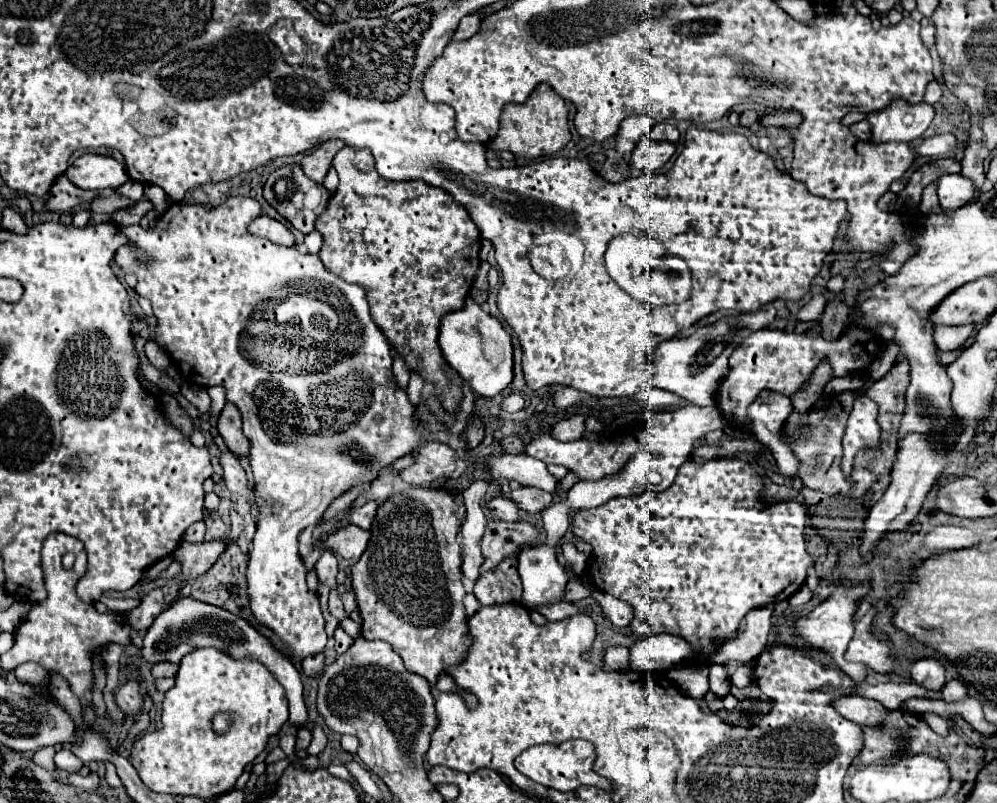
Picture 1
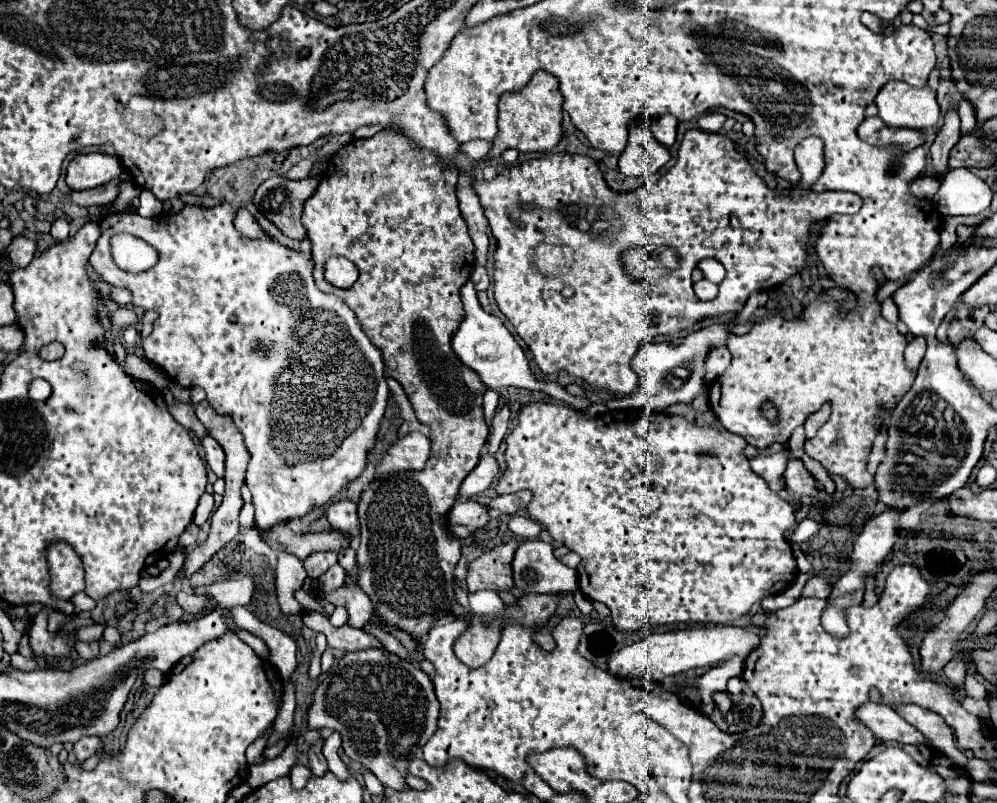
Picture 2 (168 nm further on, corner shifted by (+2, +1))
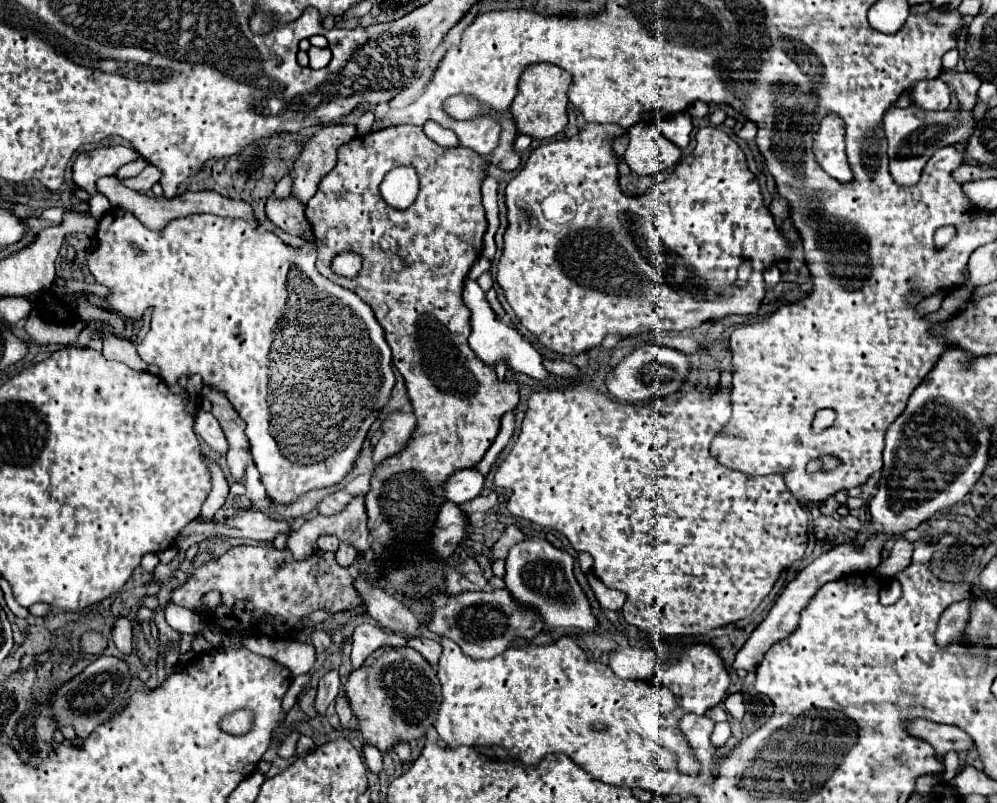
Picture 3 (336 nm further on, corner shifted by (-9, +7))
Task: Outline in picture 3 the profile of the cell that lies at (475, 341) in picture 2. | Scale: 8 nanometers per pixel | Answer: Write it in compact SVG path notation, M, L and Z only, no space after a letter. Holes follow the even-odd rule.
M467 279L465 281L465 291L463 291L463 301L469 305L471 309L471 337L469 337L469 347L475 351L475 355L491 365L497 367L499 363L505 363L509 369L513 369L515 373L523 373L529 375L537 381L545 381L551 377L551 373L545 369L543 365L543 357L533 349L533 345L529 343L529 339L525 339L517 329L505 325L495 311L489 307L487 299L485 299L485 291L479 287L479 283L475 279Z

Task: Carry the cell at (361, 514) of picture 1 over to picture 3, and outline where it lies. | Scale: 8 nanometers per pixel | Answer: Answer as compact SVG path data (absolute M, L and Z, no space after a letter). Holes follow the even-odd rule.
M341 489L341 491L325 497L325 499L319 503L317 509L319 509L321 515L335 515L335 513L341 513L341 511L349 505L349 501L351 501L351 495L349 495L345 489Z

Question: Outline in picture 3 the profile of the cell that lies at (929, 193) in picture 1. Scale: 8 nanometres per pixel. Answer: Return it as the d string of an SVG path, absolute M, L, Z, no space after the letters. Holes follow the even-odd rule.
M944 69L939 78L955 89L957 101L959 101L959 111L971 111L977 103L977 89L981 85L979 77L971 71L957 73L957 71Z

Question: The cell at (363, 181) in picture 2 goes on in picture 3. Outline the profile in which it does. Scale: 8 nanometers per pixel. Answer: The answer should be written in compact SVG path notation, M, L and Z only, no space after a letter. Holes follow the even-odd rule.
M387 127L359 135L345 143L337 153L337 165L321 179L317 193L309 199L305 209L319 253L317 271L329 281L357 293L367 305L371 305L393 351L393 365L405 377L407 395L417 415L413 443L403 449L403 453L389 457L383 465L379 465L379 469L375 469L371 477L371 491L365 495L365 509L369 517L371 549L381 569L381 583L399 593L413 595L419 603L447 593L447 561L439 559L429 549L439 507L445 503L443 485L453 473L475 467L483 459L499 433L501 417L507 411L513 411L519 403L517 385L509 381L501 383L495 369L483 365L467 343L471 335L471 311L463 303L463 285L469 269L483 251L487 221L481 205L481 181L485 177L485 161L473 149L441 147L423 133L423 127ZM401 165L415 167L419 175L419 195L415 203L403 211L389 207L379 193L383 177ZM345 249L363 255L363 269L353 279L339 277L331 271L333 255Z

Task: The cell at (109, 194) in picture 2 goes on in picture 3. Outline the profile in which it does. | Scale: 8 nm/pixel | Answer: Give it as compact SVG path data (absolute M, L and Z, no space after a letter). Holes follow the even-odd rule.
M147 165L137 177L127 179L127 187L133 191L149 191L151 185L159 181L159 177L161 177L159 169L155 169L153 165Z

